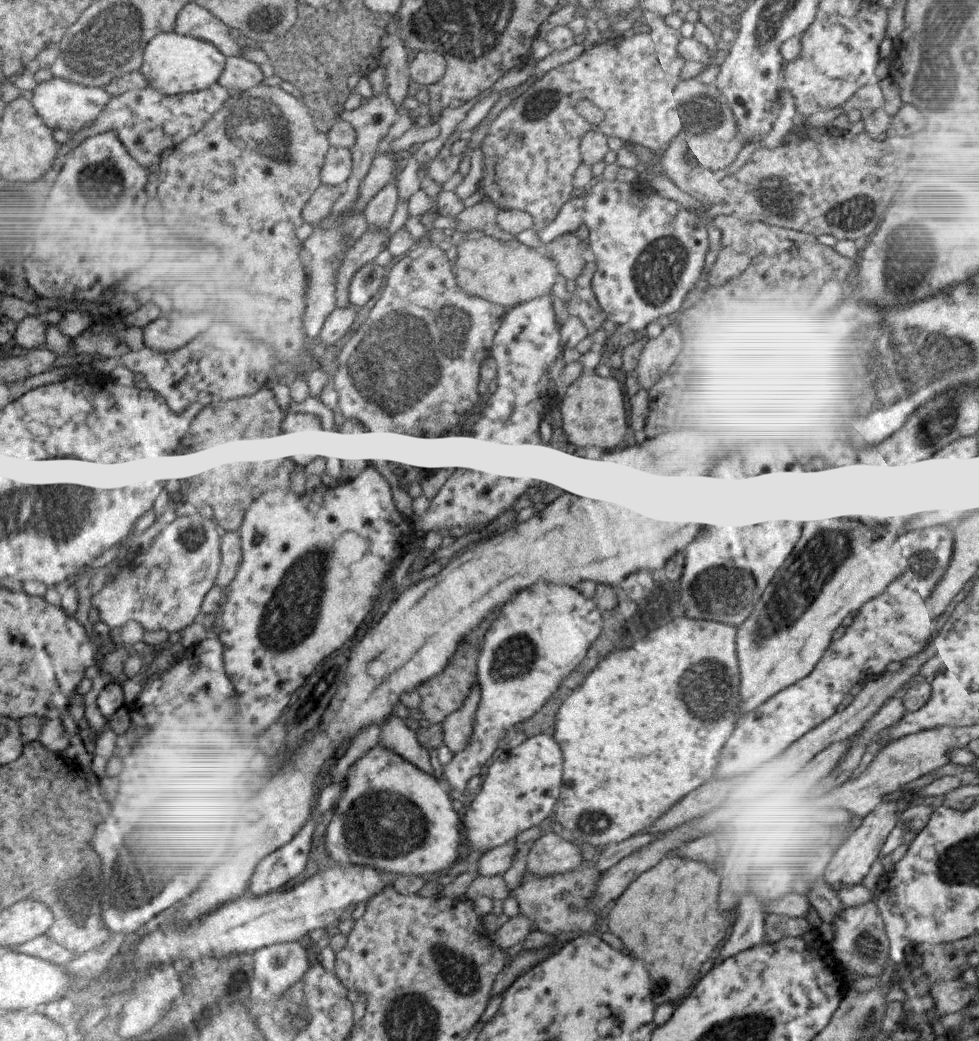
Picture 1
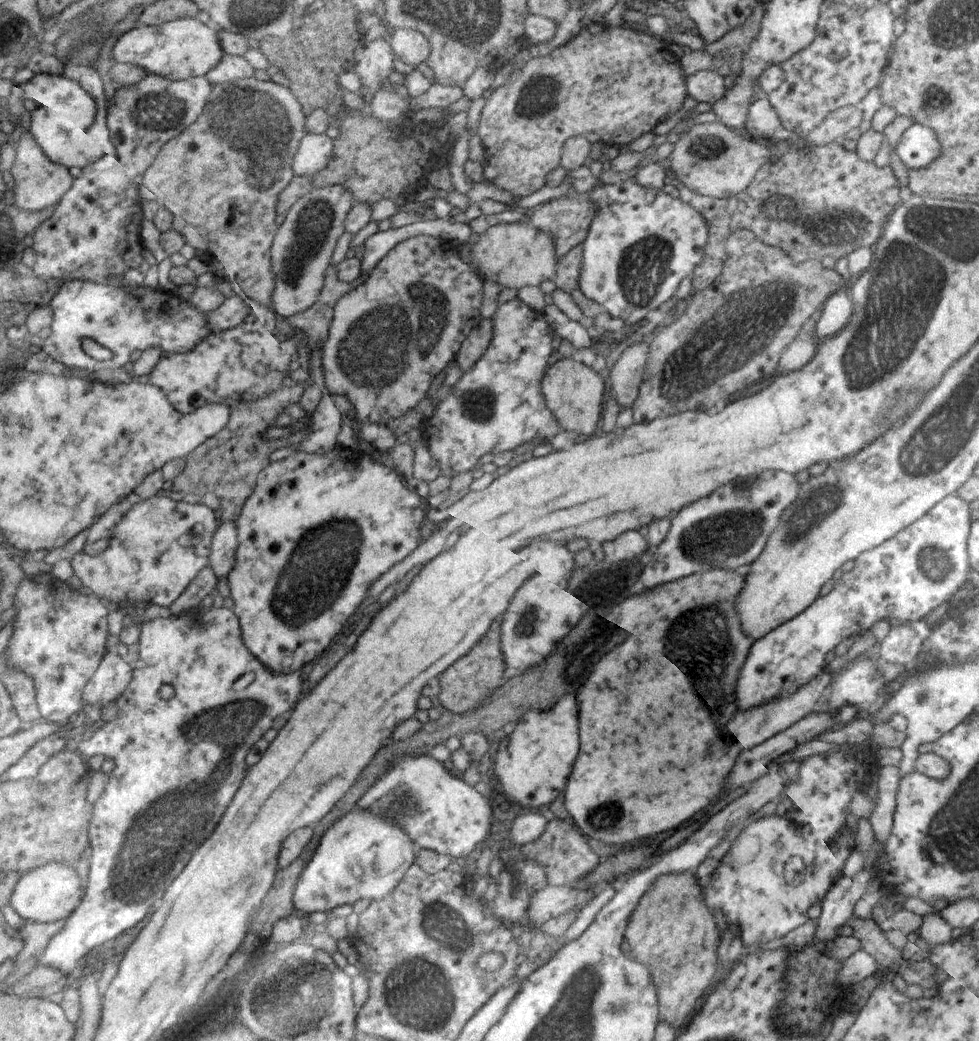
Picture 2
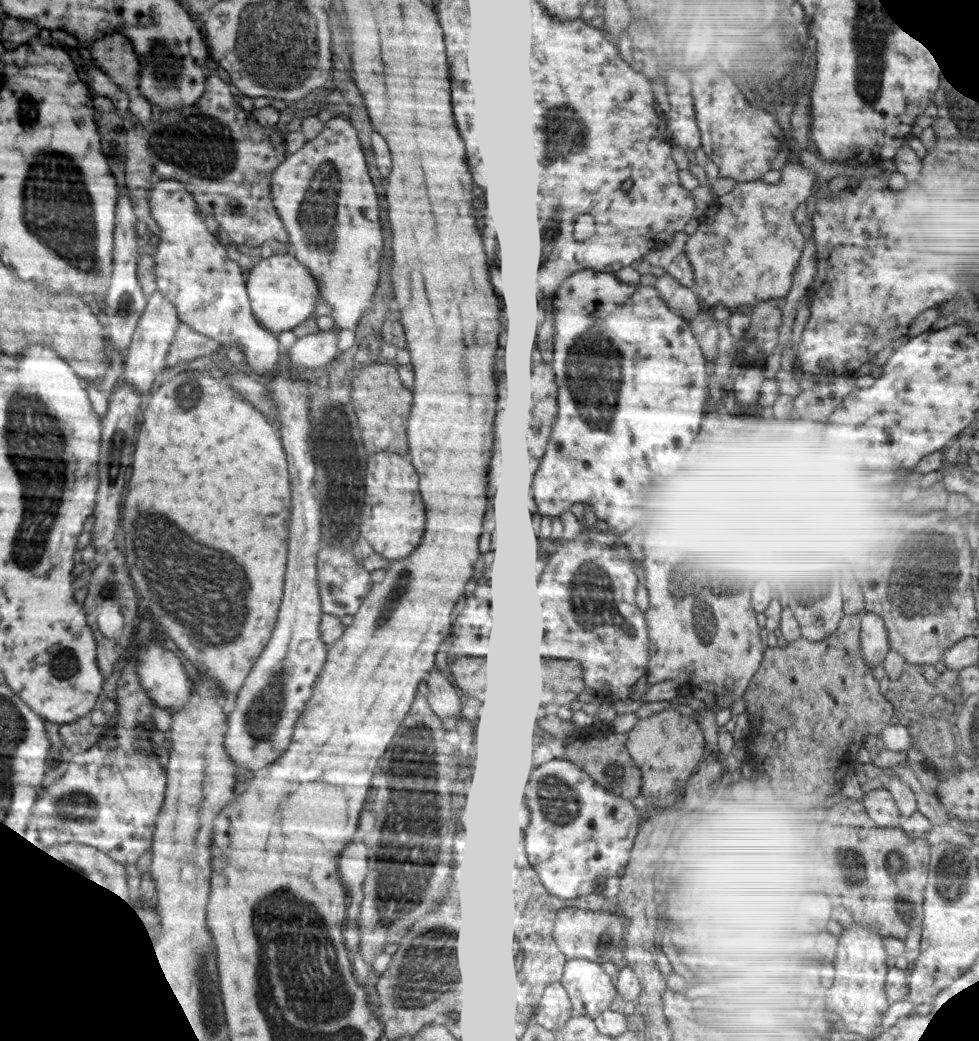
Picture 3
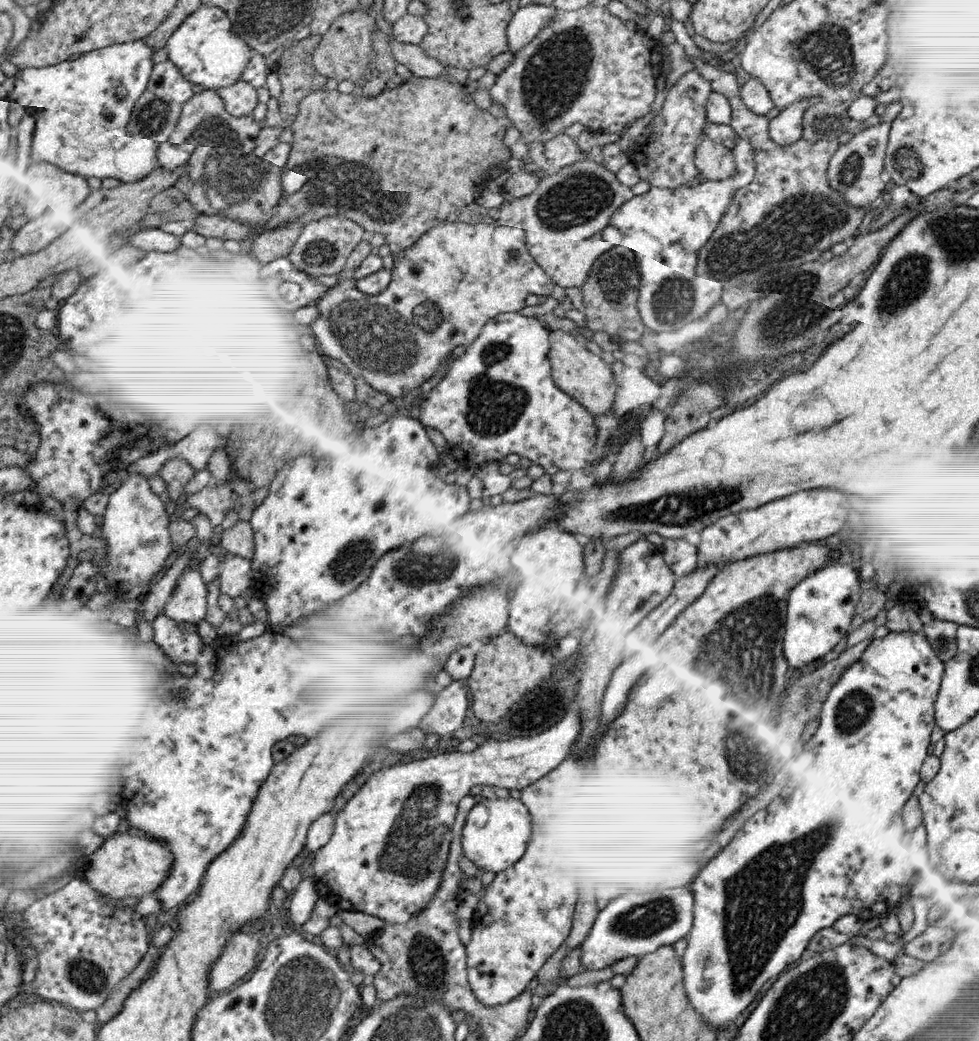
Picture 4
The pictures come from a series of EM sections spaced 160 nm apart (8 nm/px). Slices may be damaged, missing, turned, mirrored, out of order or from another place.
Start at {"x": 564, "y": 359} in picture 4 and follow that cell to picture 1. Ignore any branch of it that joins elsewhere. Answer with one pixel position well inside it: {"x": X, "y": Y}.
{"x": 592, "y": 416}

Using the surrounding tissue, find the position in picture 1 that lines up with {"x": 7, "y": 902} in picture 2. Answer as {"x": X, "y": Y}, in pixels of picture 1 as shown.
{"x": 3, "y": 913}

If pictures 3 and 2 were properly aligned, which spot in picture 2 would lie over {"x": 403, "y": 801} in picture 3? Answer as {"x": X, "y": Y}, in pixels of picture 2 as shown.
{"x": 723, "y": 359}

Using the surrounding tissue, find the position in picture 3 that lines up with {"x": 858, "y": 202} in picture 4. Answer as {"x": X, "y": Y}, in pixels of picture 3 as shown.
{"x": 406, "y": 1015}

